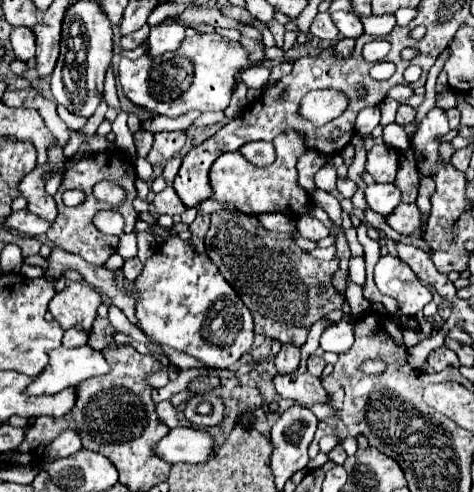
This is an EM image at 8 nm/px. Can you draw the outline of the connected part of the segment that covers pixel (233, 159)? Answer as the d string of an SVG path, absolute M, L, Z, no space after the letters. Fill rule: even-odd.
M284 132L274 138L276 162L266 168L256 168L246 162L238 152L226 152L218 156L218 160L210 168L210 186L214 190L214 198L222 202L232 202L248 216L260 216L266 212L280 212L288 218L296 220L310 210L310 198L304 188L298 184L296 160L306 152L306 144L298 132Z

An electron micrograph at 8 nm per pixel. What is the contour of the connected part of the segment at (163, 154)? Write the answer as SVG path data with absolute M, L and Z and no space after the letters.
M158 132L158 134L154 134L154 146L148 154L148 162L160 164L160 162L170 160L172 156L176 156L180 152L184 142L186 142L184 132Z

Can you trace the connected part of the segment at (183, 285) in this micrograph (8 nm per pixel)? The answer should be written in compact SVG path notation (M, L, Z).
M170 236L170 240L154 252L138 280L128 282L122 270L114 274L118 284L138 298L136 318L140 330L158 344L186 352L216 368L228 368L242 354L252 350L254 320L248 308L218 268L210 264L210 258L206 254L196 254L194 248L178 236Z

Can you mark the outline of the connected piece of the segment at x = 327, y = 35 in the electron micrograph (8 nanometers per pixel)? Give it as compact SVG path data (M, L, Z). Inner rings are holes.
M318 12L314 16L314 22L310 24L310 34L316 38L322 38L322 40L336 40L338 28L334 26L328 12Z

